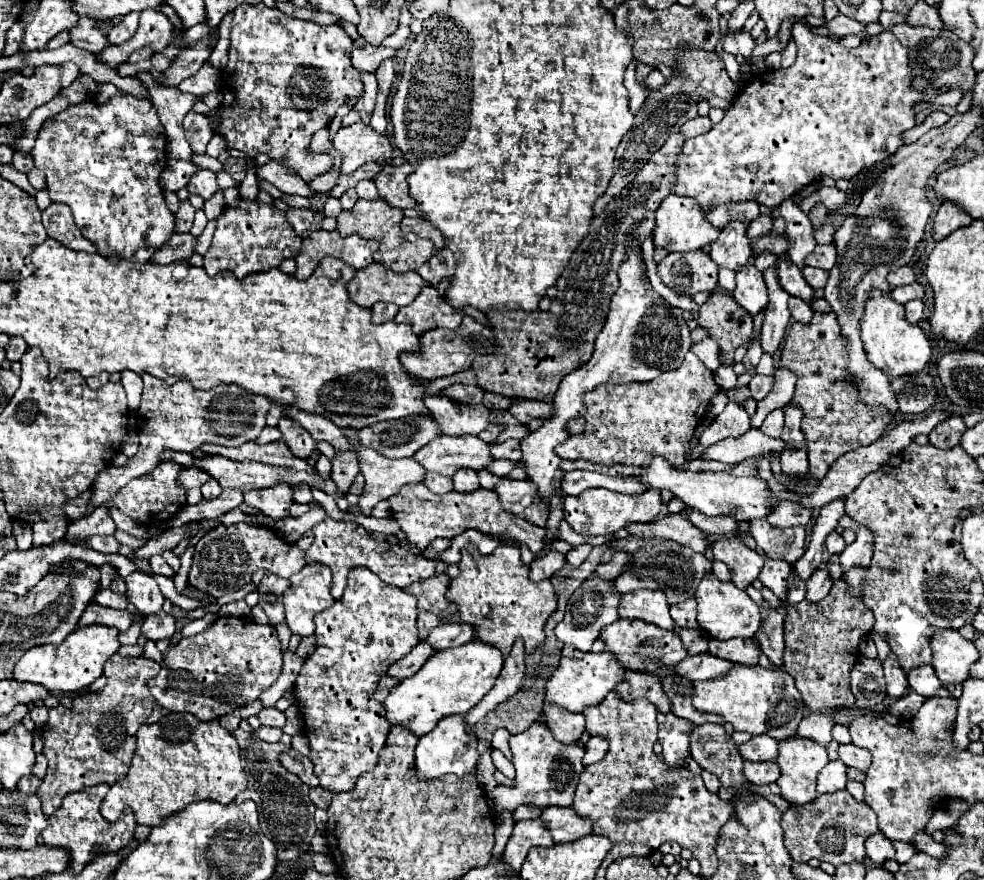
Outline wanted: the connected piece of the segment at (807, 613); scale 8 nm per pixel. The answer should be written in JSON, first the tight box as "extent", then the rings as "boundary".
{"extent":[784,579,874,713],"boundary":[[[844,579],[834,581],[834,587],[822,601],[800,601],[798,605],[786,605],[786,617],[784,617],[784,671],[790,673],[796,681],[796,689],[800,691],[804,703],[812,711],[822,713],[834,713],[840,709],[854,709],[854,695],[850,691],[850,669],[854,667],[858,655],[860,655],[860,641],[872,631],[874,615],[872,611],[862,603],[860,597],[852,595],[848,589],[848,583]]]}

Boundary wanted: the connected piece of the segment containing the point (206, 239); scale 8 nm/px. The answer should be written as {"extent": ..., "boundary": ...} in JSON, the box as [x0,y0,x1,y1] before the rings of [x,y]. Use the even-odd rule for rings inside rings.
{"extent":[192,219,216,255],"boundary":[[[214,219],[214,221],[210,221],[210,223],[206,225],[206,229],[204,229],[204,233],[200,235],[200,239],[198,239],[196,247],[192,249],[194,253],[198,253],[198,255],[204,255],[204,253],[208,251],[208,247],[210,247],[210,241],[212,241],[212,233],[214,233],[214,227],[216,227],[216,219]]]}

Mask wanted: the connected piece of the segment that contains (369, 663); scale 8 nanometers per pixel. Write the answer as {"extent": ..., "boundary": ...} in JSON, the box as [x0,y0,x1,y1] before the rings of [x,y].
{"extent":[294,567,418,793],"boundary":[[[354,567],[348,573],[344,595],[334,601],[332,607],[316,615],[316,651],[304,661],[294,683],[294,695],[304,719],[304,735],[308,737],[310,745],[308,759],[314,763],[314,775],[320,779],[320,787],[332,793],[350,791],[358,775],[376,767],[378,753],[390,731],[390,723],[386,719],[386,707],[374,699],[374,691],[378,689],[378,683],[386,675],[388,667],[406,657],[412,647],[418,645],[416,615],[418,609],[414,597],[406,595],[398,587],[382,583],[382,579],[378,579],[378,575],[366,567]]]}

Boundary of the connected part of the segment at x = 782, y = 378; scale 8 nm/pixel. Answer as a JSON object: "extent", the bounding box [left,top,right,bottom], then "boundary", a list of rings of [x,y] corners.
{"extent":[752,367,796,427],"boundary":[[[778,367],[774,373],[772,391],[766,395],[766,399],[758,401],[758,409],[752,417],[752,427],[760,427],[770,411],[784,409],[794,397],[794,385],[796,385],[796,375],[790,369]]]}

